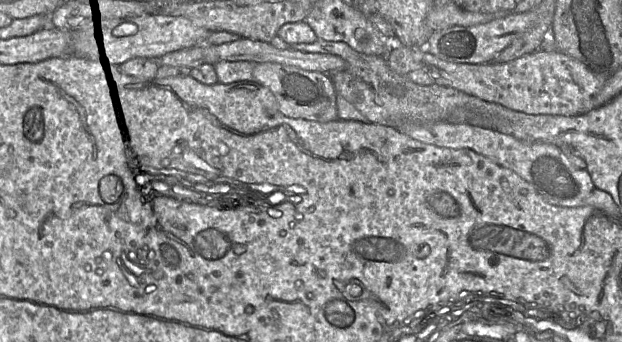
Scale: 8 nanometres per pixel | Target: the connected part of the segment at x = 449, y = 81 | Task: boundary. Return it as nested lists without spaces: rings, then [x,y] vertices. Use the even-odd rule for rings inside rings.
[[[412,48],[434,83],[454,88],[530,115],[583,115],[594,109],[594,98],[606,80],[590,71],[582,62],[560,52],[542,49],[506,63],[460,64],[441,60],[425,48]]]

